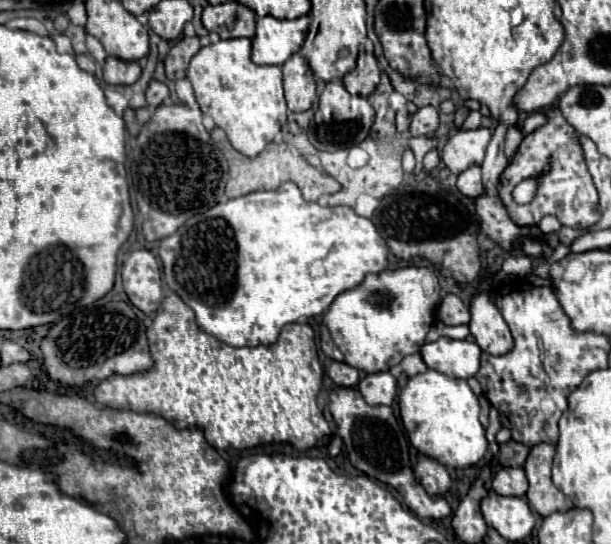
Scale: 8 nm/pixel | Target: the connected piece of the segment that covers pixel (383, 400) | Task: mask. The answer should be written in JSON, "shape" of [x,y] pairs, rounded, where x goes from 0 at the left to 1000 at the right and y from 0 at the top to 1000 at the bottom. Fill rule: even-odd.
{"shape":[[[619,684],[612,691],[596,691],[586,702],[586,717],[592,721],[596,735],[609,746],[642,743],[648,728],[648,695],[642,691],[642,684]]]}

